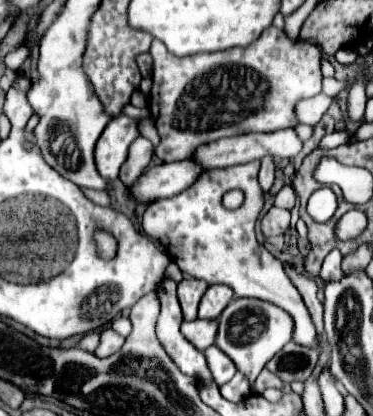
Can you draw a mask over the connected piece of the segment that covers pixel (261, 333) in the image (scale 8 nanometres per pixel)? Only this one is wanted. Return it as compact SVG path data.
M233 299L219 315L219 331L215 345L233 359L237 369L251 379L251 385L267 361L291 341L293 319L279 307L261 299Z

